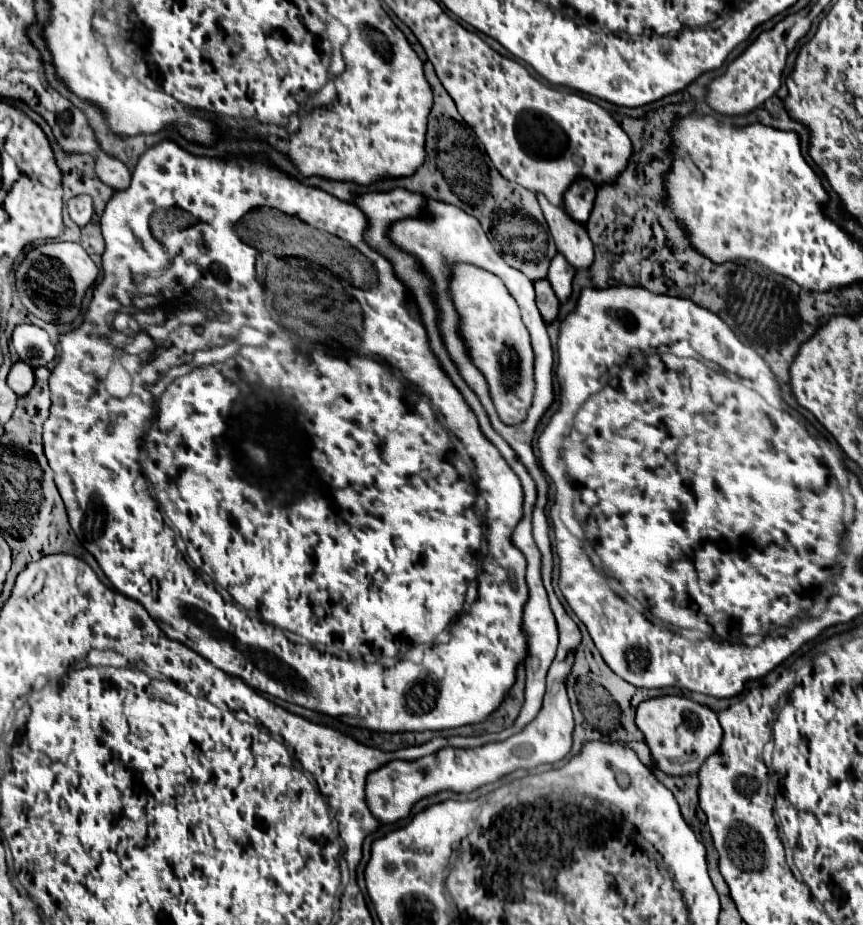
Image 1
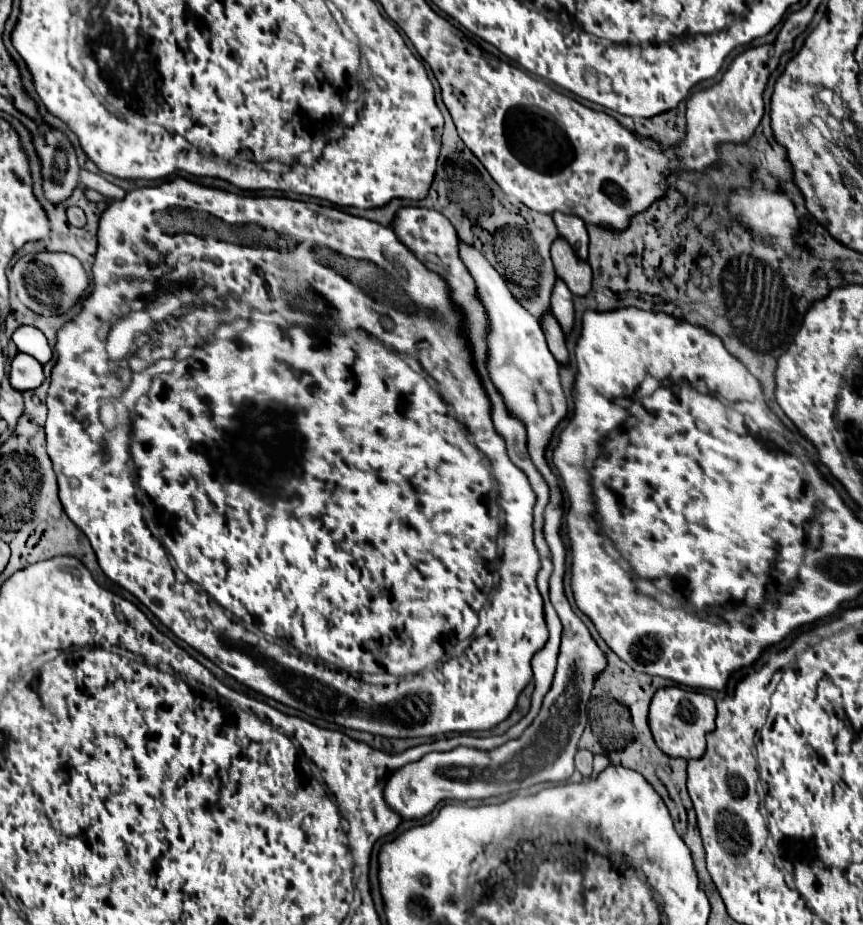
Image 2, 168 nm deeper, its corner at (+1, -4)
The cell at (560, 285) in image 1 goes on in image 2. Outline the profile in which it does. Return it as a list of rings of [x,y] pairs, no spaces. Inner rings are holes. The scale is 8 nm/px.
[[[557,279],[555,289],[553,289],[551,311],[553,311],[553,317],[557,319],[557,323],[561,325],[563,333],[569,335],[573,331],[573,321],[575,321],[575,315],[573,315],[573,295],[571,295],[571,291],[567,289],[567,285],[561,279]]]

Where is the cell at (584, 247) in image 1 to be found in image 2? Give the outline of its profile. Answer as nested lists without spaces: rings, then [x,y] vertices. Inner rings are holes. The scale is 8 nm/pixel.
[[[557,239],[553,243],[551,259],[555,265],[557,277],[565,281],[565,285],[569,287],[569,291],[573,295],[585,297],[591,291],[591,275],[593,273],[591,273],[589,263],[583,259],[577,259],[577,255],[573,255],[573,249],[563,239]]]

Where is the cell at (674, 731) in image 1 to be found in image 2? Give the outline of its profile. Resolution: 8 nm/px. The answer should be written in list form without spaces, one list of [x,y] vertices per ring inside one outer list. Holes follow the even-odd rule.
[[[663,687],[653,695],[649,711],[649,727],[655,743],[669,757],[693,759],[705,753],[705,735],[715,727],[715,701],[703,691],[681,687]]]

